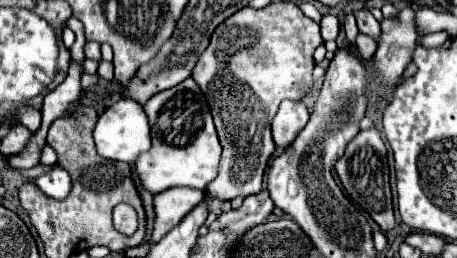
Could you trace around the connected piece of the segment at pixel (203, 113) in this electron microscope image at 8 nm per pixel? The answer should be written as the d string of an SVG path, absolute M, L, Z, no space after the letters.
M187 78L181 84L151 96L145 102L145 112L151 124L153 148L141 154L135 162L135 172L143 186L153 194L159 194L173 186L205 190L219 172L219 158L223 148L217 138L217 130L205 96L195 80Z

